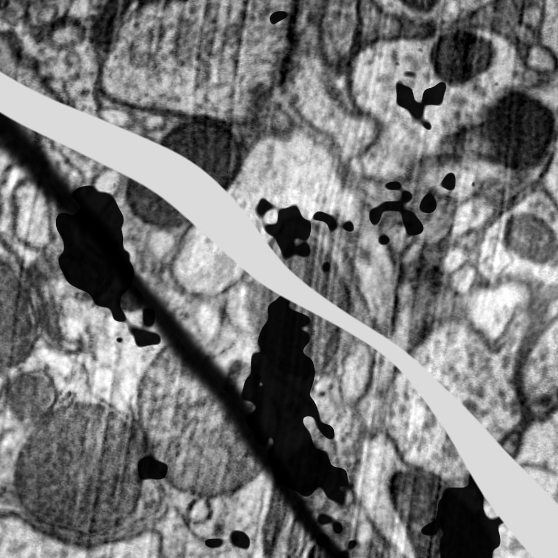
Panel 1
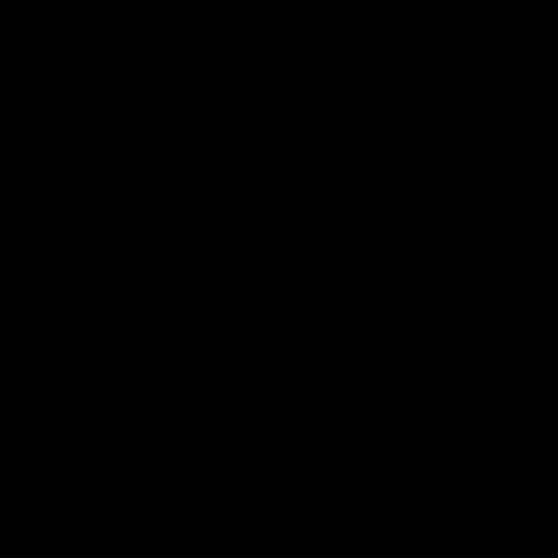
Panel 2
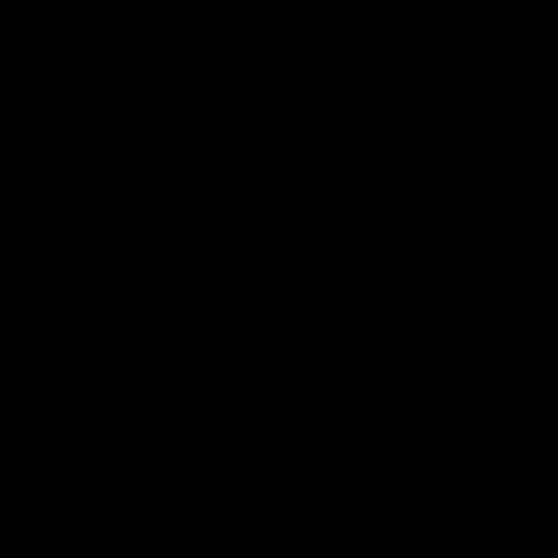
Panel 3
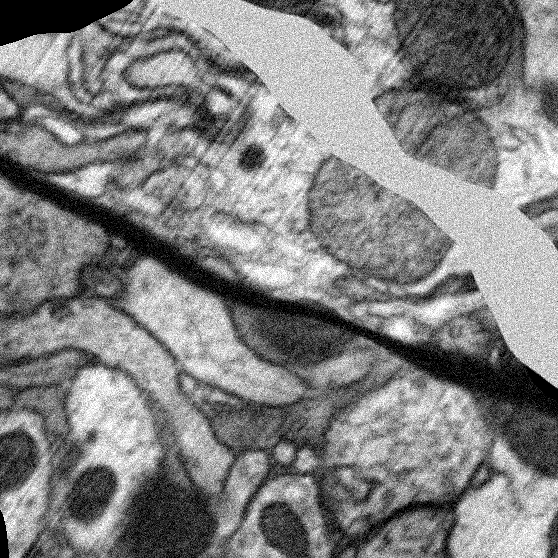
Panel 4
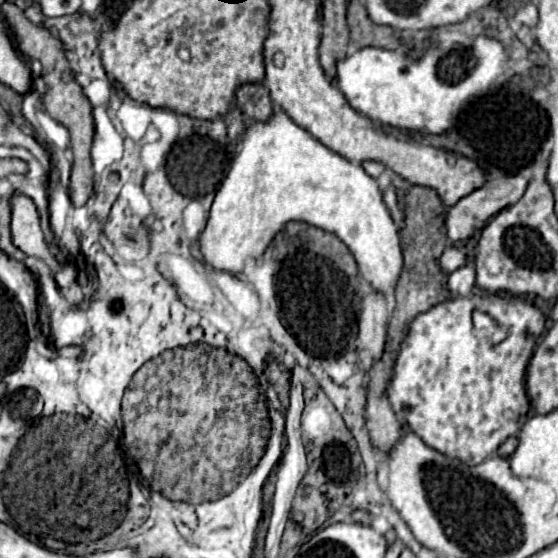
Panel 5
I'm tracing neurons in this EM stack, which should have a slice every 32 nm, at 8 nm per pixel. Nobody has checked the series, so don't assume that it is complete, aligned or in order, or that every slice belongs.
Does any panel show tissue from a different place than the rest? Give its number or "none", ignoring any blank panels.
none

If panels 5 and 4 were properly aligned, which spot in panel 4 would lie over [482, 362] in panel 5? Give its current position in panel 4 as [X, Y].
[388, 467]

